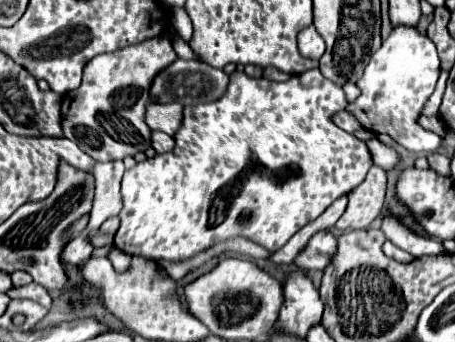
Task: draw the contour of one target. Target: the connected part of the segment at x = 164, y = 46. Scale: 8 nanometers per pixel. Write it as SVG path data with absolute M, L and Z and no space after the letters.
M167 34L148 39L146 43L138 43L134 47L126 47L122 51L94 57L84 71L82 85L64 95L64 101L62 101L64 137L74 141L86 155L90 155L96 161L116 161L116 159L124 159L126 155L136 155L138 151L146 151L150 147L150 129L144 123L144 113L150 99L150 87L154 77L162 69L170 67L174 59L178 59L178 55Z

